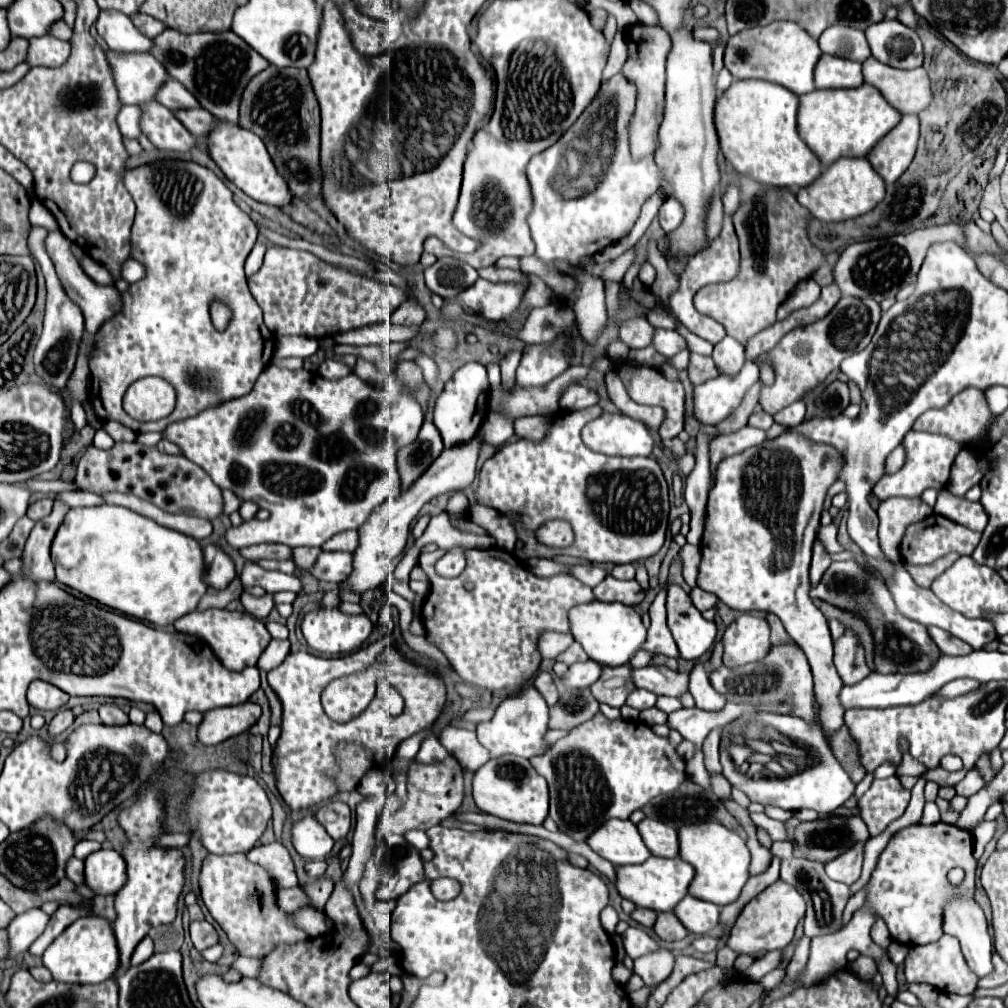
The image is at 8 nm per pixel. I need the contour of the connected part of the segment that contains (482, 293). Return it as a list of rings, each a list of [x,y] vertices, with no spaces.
[[[524,274],[526,280],[522,282],[500,282],[492,284],[488,280],[478,278],[474,286],[464,290],[464,294],[456,296],[456,302],[462,304],[462,308],[470,308],[477,313],[485,313],[485,318],[490,321],[504,320],[512,310],[520,306],[520,298],[526,290],[526,284],[530,284],[530,276]]]

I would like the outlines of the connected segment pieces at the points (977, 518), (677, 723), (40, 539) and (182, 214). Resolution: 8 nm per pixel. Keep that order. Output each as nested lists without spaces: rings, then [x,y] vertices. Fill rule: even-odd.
[[[946,488],[940,490],[934,512],[962,524],[962,526],[968,526],[970,530],[978,530],[978,532],[982,532],[984,524],[988,522],[988,516],[986,516],[984,508],[978,502],[972,504],[966,498],[956,498]]]
[[[726,704],[724,710],[720,712],[704,712],[698,708],[682,708],[678,712],[672,712],[668,716],[668,726],[670,730],[676,730],[682,734],[682,738],[694,742],[698,748],[704,742],[704,738],[708,736],[708,732],[716,726],[726,726],[728,722],[732,722],[732,718],[738,718],[740,714],[746,712],[758,712],[758,710],[770,710],[770,712],[790,712],[790,704],[778,704],[778,706],[744,706],[744,704]]]
[[[56,502],[52,514],[36,522],[22,554],[24,578],[30,578],[32,582],[42,582],[42,580],[54,582],[54,564],[50,560],[50,544],[66,512],[68,512],[68,506]]]
[[[156,160],[132,170],[124,170],[120,178],[136,205],[130,236],[130,256],[146,268],[146,274],[142,280],[130,284],[130,288],[120,294],[120,312],[106,320],[94,336],[94,352],[90,358],[90,404],[94,406],[96,416],[104,422],[116,420],[138,434],[162,432],[172,422],[186,420],[204,412],[206,408],[218,406],[220,402],[248,394],[260,372],[272,360],[274,336],[264,326],[262,310],[252,298],[244,276],[244,260],[256,244],[258,228],[250,216],[236,206],[226,184],[210,168],[204,168],[196,162]],[[214,300],[220,300],[232,310],[232,318],[224,330],[216,330],[212,324],[210,304]],[[144,376],[158,376],[174,386],[176,408],[170,416],[156,422],[138,422],[124,412],[124,392],[132,382]]]

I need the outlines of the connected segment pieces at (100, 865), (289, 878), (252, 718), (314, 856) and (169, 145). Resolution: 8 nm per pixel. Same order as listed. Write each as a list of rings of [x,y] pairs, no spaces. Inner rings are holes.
[[[110,848],[92,852],[84,860],[84,882],[94,894],[116,894],[126,882],[126,862]]]
[[[280,842],[252,848],[246,856],[252,864],[264,866],[264,870],[272,876],[272,882],[276,884],[276,888],[292,888],[298,884],[292,858]]]
[[[244,702],[228,708],[208,710],[198,726],[198,740],[206,746],[220,744],[232,736],[246,732],[260,718],[260,706]]]
[[[306,814],[292,826],[292,844],[306,860],[326,860],[332,852],[334,840],[314,814]]]
[[[154,100],[152,102],[142,102],[140,110],[142,110],[140,130],[142,130],[142,134],[148,136],[148,140],[156,148],[186,152],[196,144],[192,134],[162,104],[158,104]]]

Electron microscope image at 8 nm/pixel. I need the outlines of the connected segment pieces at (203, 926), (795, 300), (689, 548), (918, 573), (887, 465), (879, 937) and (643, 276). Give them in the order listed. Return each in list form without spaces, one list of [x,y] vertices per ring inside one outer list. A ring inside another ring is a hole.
[[[206,920],[190,922],[190,936],[192,936],[192,942],[194,942],[194,946],[196,946],[198,952],[202,952],[204,948],[210,948],[214,944],[218,944],[218,934],[216,934],[214,926],[208,924]]]
[[[812,278],[800,282],[796,286],[796,290],[790,294],[790,298],[778,308],[777,320],[785,319],[794,310],[800,310],[800,308],[814,304],[818,300],[818,296],[820,296],[820,286]]]
[[[684,544],[680,548],[680,554],[682,558],[682,576],[684,576],[684,582],[694,588],[696,586],[696,576],[698,576],[698,564],[700,564],[700,548],[698,546],[692,546],[692,544]]]
[[[944,556],[944,558],[936,560],[934,564],[926,564],[926,566],[912,566],[912,564],[904,562],[904,568],[908,570],[908,574],[914,578],[914,582],[918,586],[930,586],[944,570],[948,570],[954,564],[956,558],[958,556]]]
[[[900,444],[896,450],[892,450],[892,454],[886,458],[884,462],[884,474],[894,474],[902,468],[904,464],[904,444]]]
[[[876,920],[876,924],[872,926],[872,940],[874,940],[878,946],[888,948],[888,944],[890,944],[892,940],[890,940],[890,934],[888,934],[888,928],[884,926],[884,922]]]
[[[644,264],[640,274],[638,274],[638,280],[644,284],[644,286],[652,286],[652,282],[656,280],[656,270],[652,264]]]

